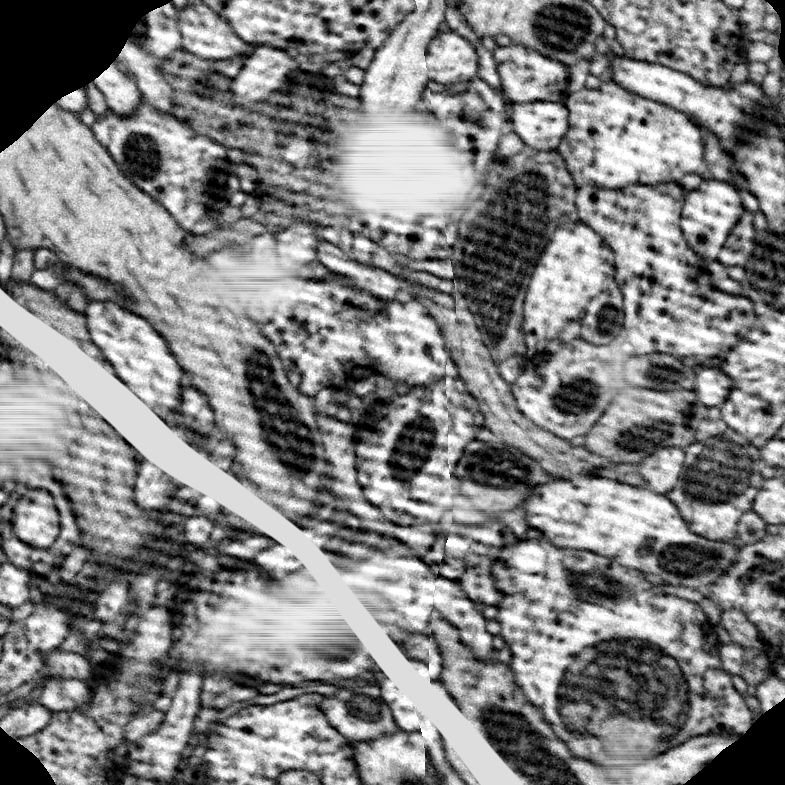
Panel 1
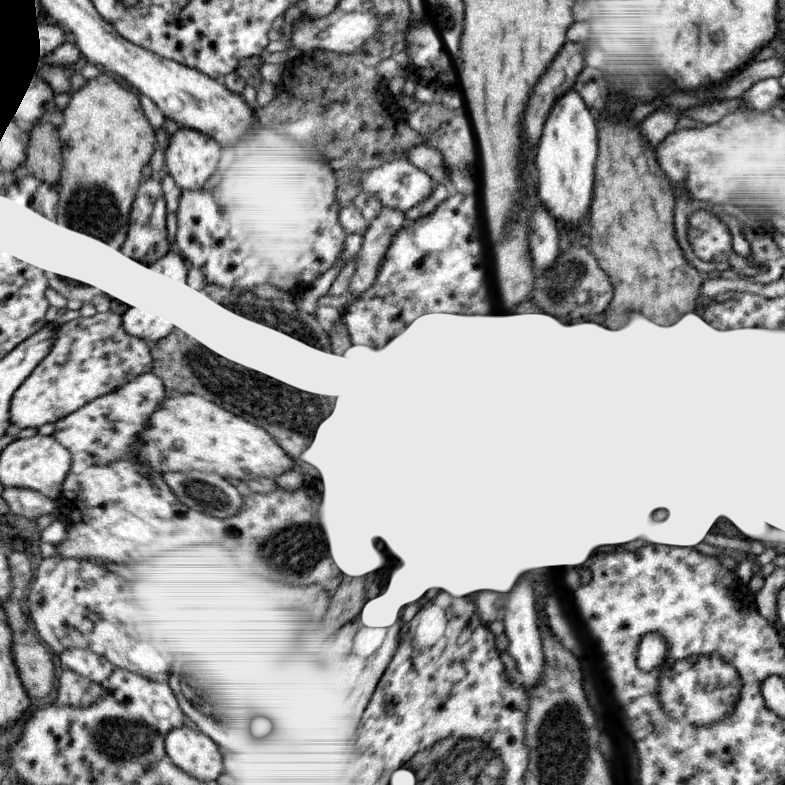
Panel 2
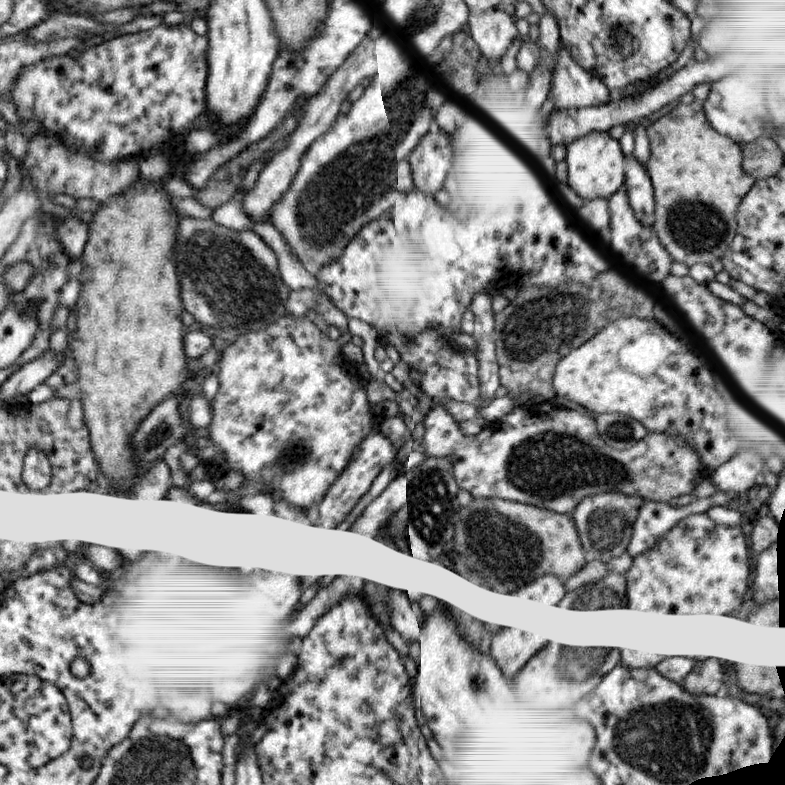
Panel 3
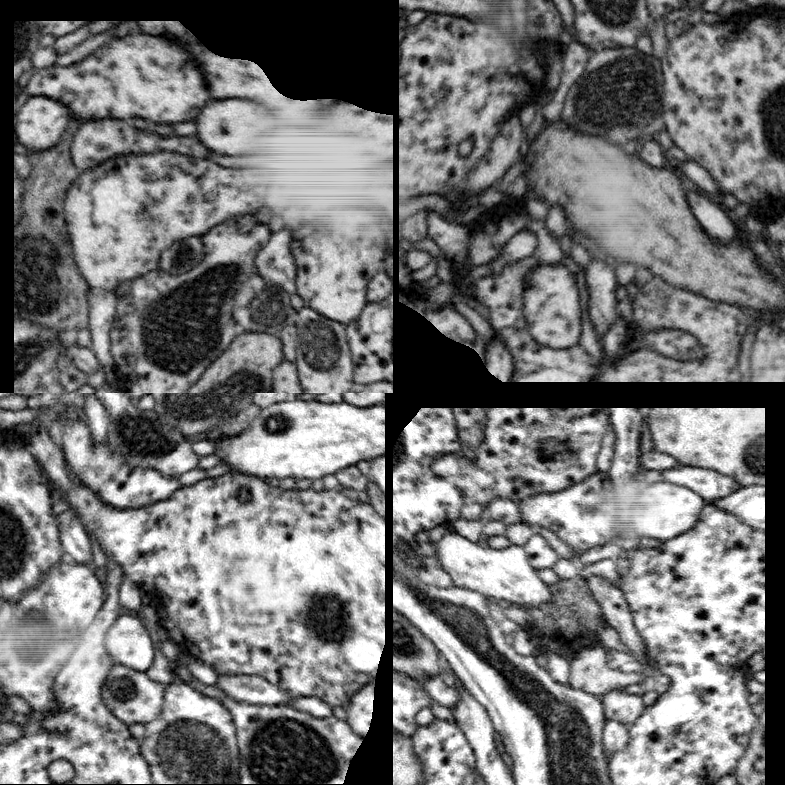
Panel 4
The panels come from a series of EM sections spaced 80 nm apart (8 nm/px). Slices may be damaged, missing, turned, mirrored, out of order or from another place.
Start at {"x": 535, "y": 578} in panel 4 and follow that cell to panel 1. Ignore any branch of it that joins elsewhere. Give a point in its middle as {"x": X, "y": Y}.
{"x": 208, "y": 35}

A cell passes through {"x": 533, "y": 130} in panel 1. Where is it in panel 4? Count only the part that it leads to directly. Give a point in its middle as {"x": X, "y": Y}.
{"x": 40, "y": 121}

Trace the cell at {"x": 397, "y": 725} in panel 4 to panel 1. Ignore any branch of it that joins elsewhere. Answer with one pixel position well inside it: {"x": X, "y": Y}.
{"x": 73, "y": 99}

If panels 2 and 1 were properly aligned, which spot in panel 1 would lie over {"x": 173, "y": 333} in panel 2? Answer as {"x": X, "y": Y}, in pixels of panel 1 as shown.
{"x": 532, "y": 154}

